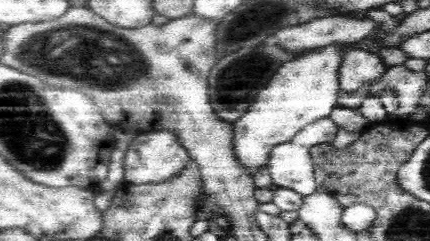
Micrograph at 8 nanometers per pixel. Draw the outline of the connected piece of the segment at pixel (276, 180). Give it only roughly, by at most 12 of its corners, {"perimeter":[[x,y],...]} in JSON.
{"perimeter":[[331,118],[306,125],[271,149],[272,182],[303,196],[316,191],[311,145],[331,142]]}

